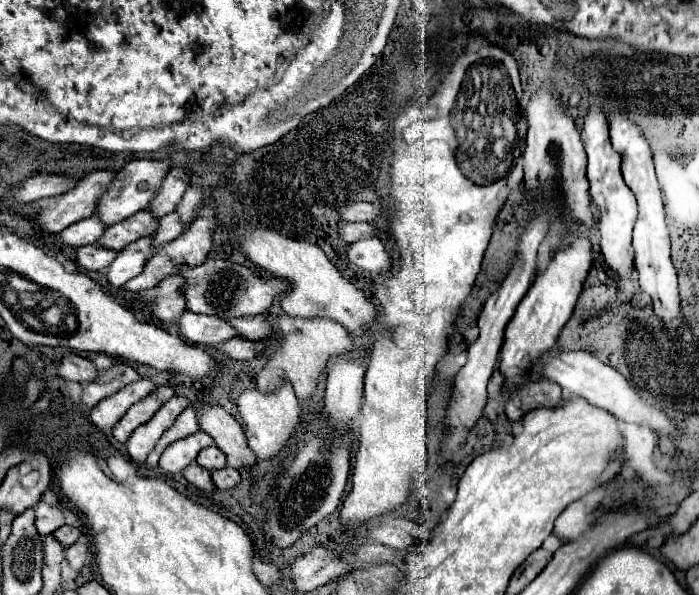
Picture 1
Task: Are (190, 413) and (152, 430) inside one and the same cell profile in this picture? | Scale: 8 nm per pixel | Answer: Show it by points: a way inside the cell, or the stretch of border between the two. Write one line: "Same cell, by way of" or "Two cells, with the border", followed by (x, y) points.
Two cells, with the border (144, 466), (150, 452), (152, 452), (158, 440), (160, 440), (162, 434), (174, 424), (176, 418), (186, 408), (191, 407)

